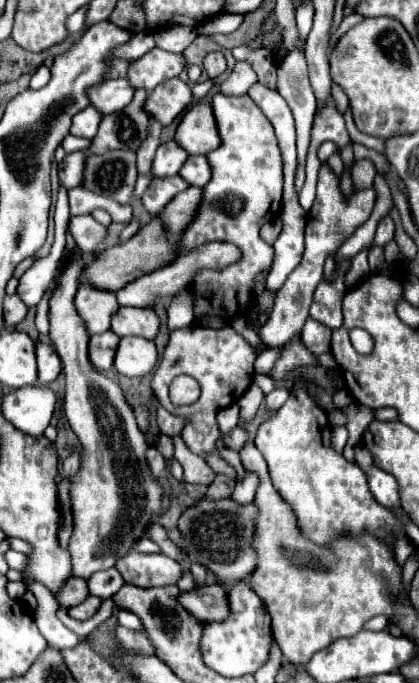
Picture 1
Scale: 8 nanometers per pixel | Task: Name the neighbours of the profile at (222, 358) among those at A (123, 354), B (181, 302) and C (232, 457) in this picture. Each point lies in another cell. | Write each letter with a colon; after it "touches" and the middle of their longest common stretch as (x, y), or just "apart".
A: touches (155, 367)
B: touches (184, 326)
C: touches (216, 443)

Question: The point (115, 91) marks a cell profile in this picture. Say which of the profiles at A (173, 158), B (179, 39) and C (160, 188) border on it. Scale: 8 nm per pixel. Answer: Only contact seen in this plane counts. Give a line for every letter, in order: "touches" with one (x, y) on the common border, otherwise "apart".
A: apart
B: apart
C: apart

